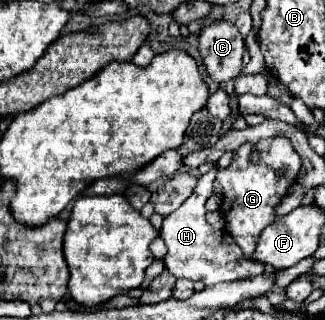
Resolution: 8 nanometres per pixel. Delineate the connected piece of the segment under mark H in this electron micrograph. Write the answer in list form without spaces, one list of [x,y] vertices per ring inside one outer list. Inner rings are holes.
[[[218,165],[212,167],[208,173],[204,173],[202,177],[198,177],[198,185],[196,185],[194,193],[182,203],[180,209],[176,209],[168,217],[164,217],[164,225],[160,229],[160,237],[168,249],[168,253],[164,257],[166,269],[174,277],[204,281],[204,285],[216,285],[216,283],[224,283],[224,281],[256,277],[256,275],[264,273],[264,265],[260,265],[258,261],[252,261],[252,259],[244,259],[236,241],[234,239],[230,241],[230,237],[224,235],[224,231],[212,229],[204,219],[204,215],[206,215],[204,203],[212,195],[212,185],[214,185],[216,173],[218,173]]]

